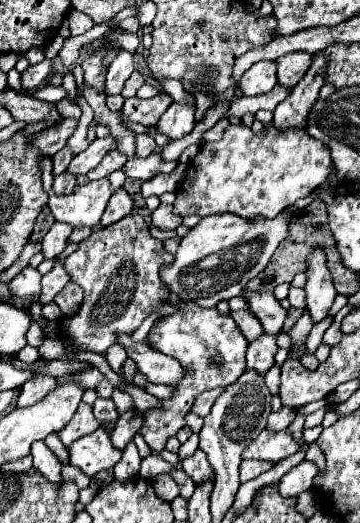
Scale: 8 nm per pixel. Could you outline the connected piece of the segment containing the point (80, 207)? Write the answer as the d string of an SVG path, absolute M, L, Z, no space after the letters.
M43 158L40 168L43 187L49 195L49 208L57 222L67 222L71 226L99 226L107 200L113 194L109 180L103 178L87 182L67 196L57 196L50 187L50 179L53 177L53 163L50 158Z

